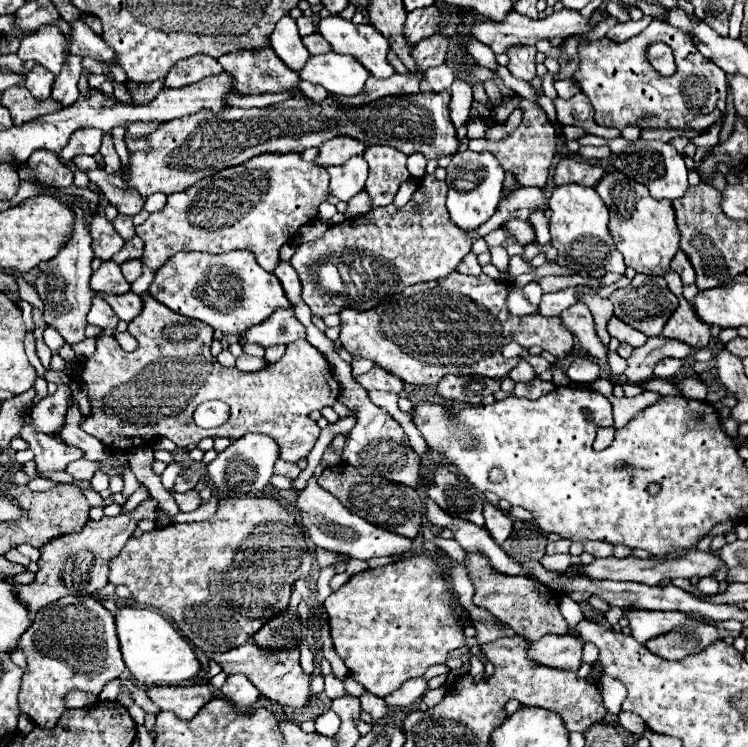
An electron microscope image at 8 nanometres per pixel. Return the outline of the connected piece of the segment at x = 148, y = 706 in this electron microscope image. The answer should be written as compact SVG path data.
M126 680L126 688L132 692L132 696L134 696L134 702L144 710L144 712L152 712L152 714L158 714L160 712L160 708L146 696L146 690L142 690L142 688L138 688L132 680Z

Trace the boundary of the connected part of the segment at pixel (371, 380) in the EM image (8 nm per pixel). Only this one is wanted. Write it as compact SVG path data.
M374 366L370 372L362 374L362 376L358 378L358 382L360 382L362 388L368 390L368 392L370 392L370 390L386 390L386 392L398 394L398 392L402 390L402 380L396 378L394 374L386 372L386 370L380 368L380 366Z

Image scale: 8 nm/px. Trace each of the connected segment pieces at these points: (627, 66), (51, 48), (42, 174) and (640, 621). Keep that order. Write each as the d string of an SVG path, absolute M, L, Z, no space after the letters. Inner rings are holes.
M652 20L646 30L626 42L602 38L584 44L580 48L580 70L574 78L594 106L596 124L618 130L624 130L626 126L694 128L698 132L708 130L722 118L718 108L724 108L726 100L726 72L722 72L716 64L710 64L710 60L694 48L694 40L690 40L686 32L678 32L678 28L662 20ZM654 42L666 42L674 52L676 72L670 78L660 76L648 60L648 46ZM692 86L708 92L702 106L694 106L694 96L688 92Z
M46 24L24 36L16 54L24 62L32 60L58 74L66 60L66 44L68 42L62 30L56 24Z
M46 150L34 152L34 156L26 160L26 166L18 170L18 176L22 182L36 180L54 188L68 188L74 182L72 170L64 166L60 156L54 152L46 152Z
M630 610L626 612L626 616L632 636L642 644L674 628L682 628L682 624L692 620L692 616L682 612L658 612L658 610Z

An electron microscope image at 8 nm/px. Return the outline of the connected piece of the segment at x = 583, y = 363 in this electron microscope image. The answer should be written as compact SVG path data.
M578 356L570 362L568 370L566 370L568 378L572 382L582 382L582 384L588 384L588 382L594 382L598 376L600 376L600 366L590 360L590 358L584 358L584 356Z

